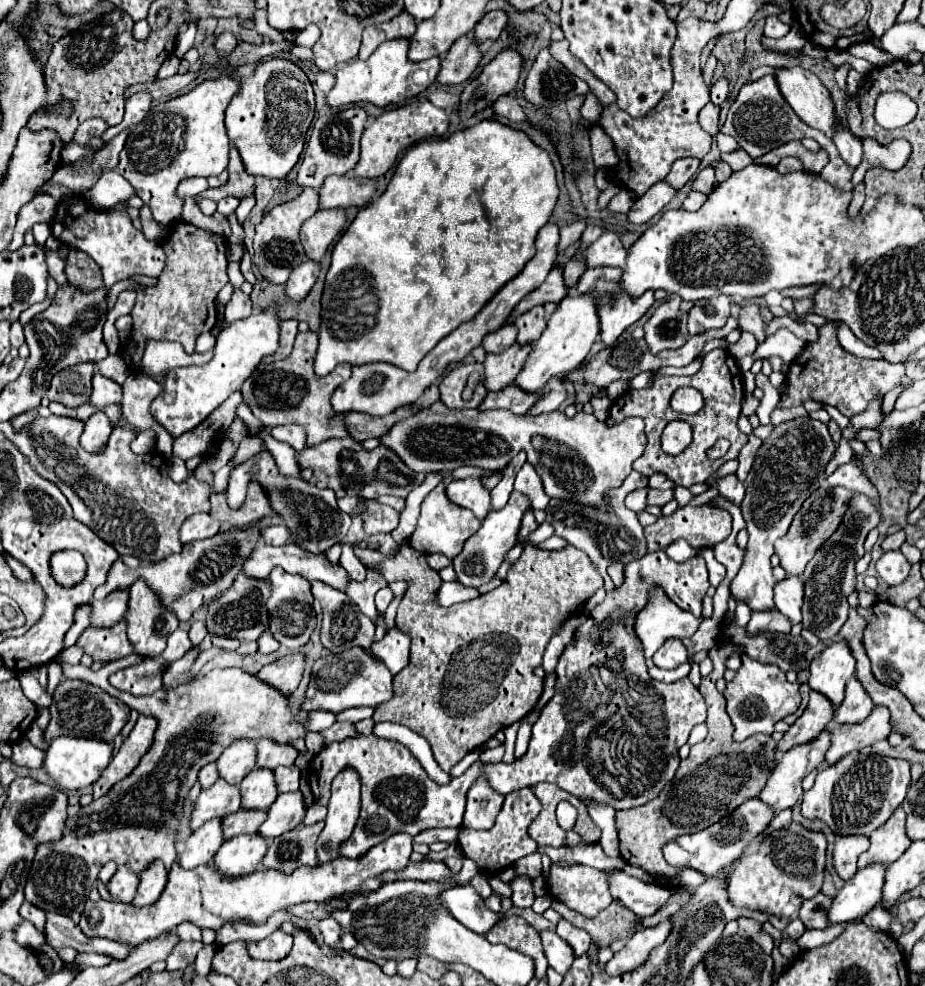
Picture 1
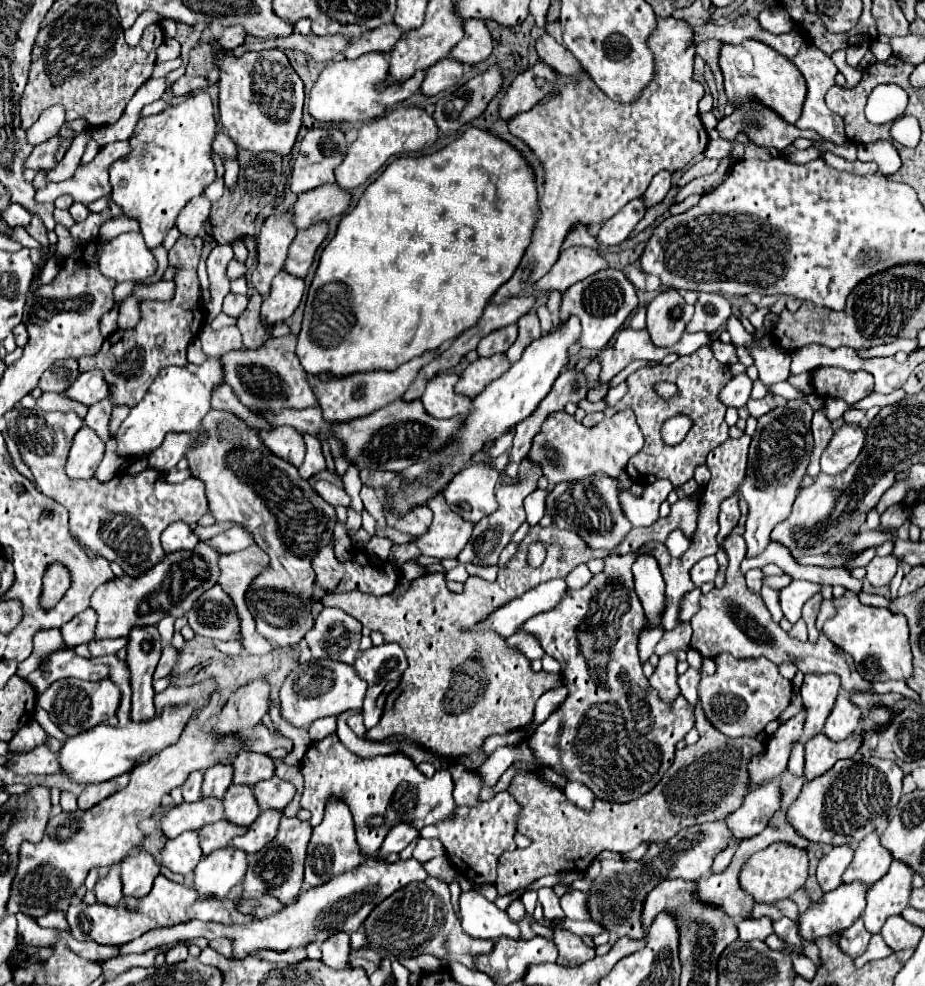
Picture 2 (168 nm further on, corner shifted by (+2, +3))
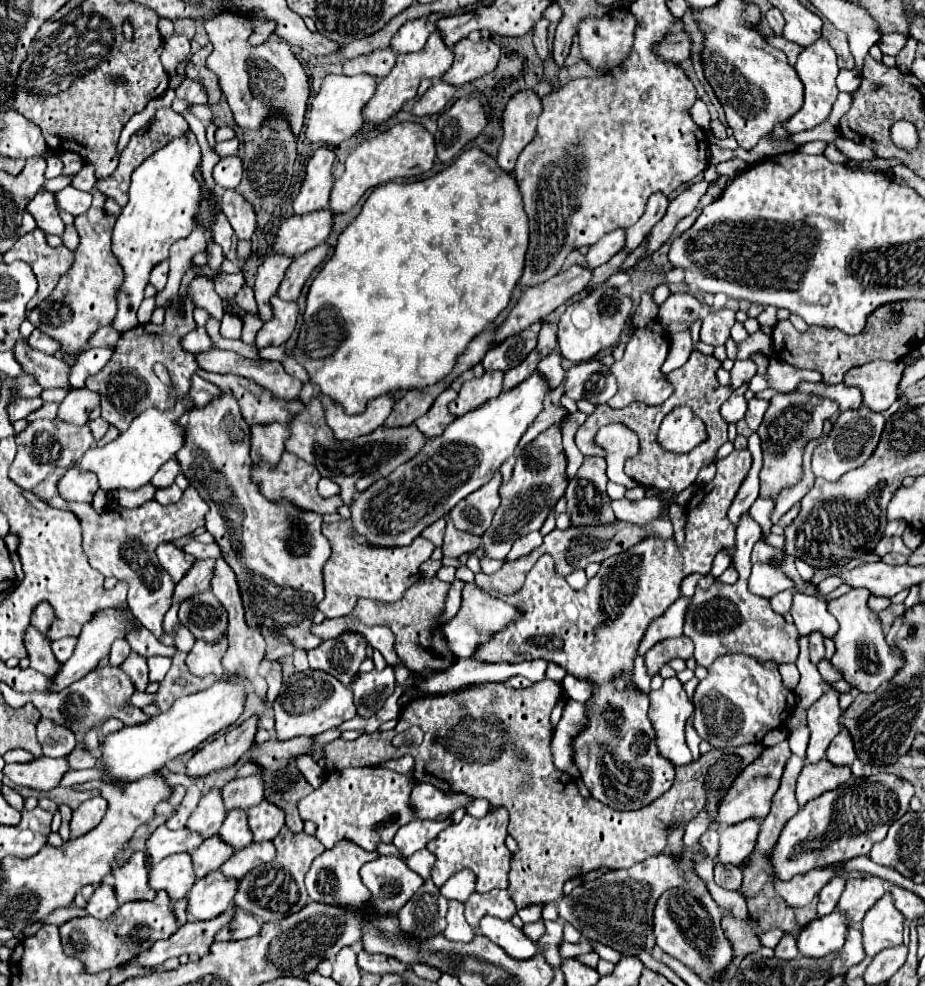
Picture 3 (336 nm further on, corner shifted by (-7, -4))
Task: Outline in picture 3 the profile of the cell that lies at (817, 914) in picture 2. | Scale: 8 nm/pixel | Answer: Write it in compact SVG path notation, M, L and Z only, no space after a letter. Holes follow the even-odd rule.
M838 912L828 914L826 918L816 918L808 926L802 928L796 948L800 956L806 958L822 958L840 946L844 946L846 938L846 922Z

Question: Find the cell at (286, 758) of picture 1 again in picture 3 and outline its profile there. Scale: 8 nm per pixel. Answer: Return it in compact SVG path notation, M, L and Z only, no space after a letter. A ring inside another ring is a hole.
M256 774L248 778L230 780L222 788L222 802L226 810L234 810L234 808L250 810L262 800L264 800L264 786L262 786L262 778L258 778Z

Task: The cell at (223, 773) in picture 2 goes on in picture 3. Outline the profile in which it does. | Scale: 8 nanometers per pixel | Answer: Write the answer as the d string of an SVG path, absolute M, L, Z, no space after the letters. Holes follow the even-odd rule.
M210 790L206 796L202 796L198 808L186 822L186 828L198 832L202 840L212 838L220 830L220 824L224 822L226 810L222 810L222 800L218 798L218 794L220 790Z

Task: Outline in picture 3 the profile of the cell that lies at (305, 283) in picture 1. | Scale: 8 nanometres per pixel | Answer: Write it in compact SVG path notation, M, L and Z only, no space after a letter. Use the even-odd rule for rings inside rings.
M274 296L270 298L270 306L272 306L272 318L264 322L262 328L258 330L254 342L256 350L262 350L266 346L282 346L296 326L298 318L296 302L282 302L278 296Z

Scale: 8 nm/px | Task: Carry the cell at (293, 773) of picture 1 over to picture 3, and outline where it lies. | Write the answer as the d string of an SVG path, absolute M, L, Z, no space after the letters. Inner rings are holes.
M262 800L258 806L250 808L248 812L248 826L252 832L252 842L274 840L280 828L284 826L284 814L278 806Z

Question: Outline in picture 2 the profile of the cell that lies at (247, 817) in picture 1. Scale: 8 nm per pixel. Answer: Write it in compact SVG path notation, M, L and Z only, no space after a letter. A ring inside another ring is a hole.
M221 819L221 821L213 823L213 825L201 827L201 829L199 829L199 835L201 835L203 855L209 855L209 853L215 851L215 849L227 847L233 837L243 835L245 831L247 831L247 827L237 827L235 823L231 823L231 821L227 821L227 819Z

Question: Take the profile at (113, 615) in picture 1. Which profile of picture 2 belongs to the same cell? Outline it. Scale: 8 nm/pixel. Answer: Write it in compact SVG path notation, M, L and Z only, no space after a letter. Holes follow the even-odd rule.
M89 607L81 615L77 615L73 621L65 623L65 627L61 627L61 633L67 647L73 649L75 645L89 643L95 637L95 627L97 627L97 613Z

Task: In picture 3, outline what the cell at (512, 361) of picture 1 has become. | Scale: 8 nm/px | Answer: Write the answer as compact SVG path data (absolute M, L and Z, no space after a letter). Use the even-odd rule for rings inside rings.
M486 372L480 378L472 378L464 382L458 392L458 398L448 404L450 414L458 418L470 410L476 410L488 400L496 398L502 392L502 378L504 378L502 372Z

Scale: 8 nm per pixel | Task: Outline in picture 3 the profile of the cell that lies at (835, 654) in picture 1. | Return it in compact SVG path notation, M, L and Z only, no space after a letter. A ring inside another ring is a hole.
M828 690L818 698L808 710L808 728L810 728L810 744L806 750L806 762L816 764L826 756L826 748L830 746L832 738L842 730L840 726L840 706L838 706L838 692Z

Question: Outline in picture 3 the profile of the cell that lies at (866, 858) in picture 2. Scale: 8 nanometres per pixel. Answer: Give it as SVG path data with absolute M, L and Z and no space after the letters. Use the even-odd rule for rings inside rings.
M866 876L864 880L848 880L836 904L836 910L846 918L846 924L852 928L884 896L884 892L886 882L878 876Z

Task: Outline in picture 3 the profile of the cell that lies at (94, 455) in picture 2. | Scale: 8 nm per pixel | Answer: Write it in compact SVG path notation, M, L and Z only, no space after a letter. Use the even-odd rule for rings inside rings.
M78 466L70 468L58 482L58 494L66 502L92 502L98 490L98 478L92 474L78 474Z

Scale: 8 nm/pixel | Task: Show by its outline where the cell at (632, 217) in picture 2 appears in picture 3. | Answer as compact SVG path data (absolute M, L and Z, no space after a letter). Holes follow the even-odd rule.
M614 230L614 234L606 234L606 238L592 244L590 250L586 252L586 268L594 270L606 264L614 254L620 252L622 242L624 242L624 230Z

